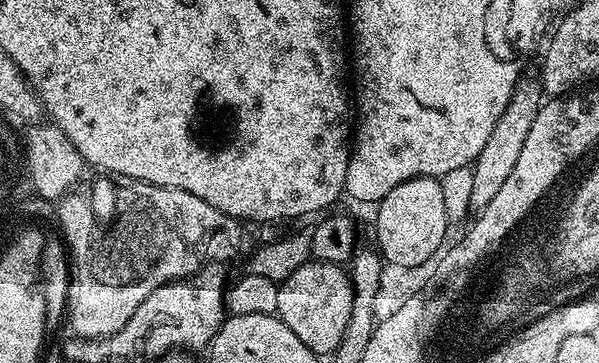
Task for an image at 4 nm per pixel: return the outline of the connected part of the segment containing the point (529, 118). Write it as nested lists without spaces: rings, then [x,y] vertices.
[[[521,79],[502,118],[498,118],[498,126],[490,130],[490,138],[486,138],[486,146],[482,146],[482,154],[478,154],[475,164],[471,165],[474,186],[470,189],[470,209],[484,208],[486,202],[491,202],[494,194],[498,194],[498,189],[506,183],[507,176],[514,171],[514,165],[518,163],[522,146],[526,142],[526,134],[530,134],[530,126],[534,123],[541,103],[542,85],[539,79]]]

